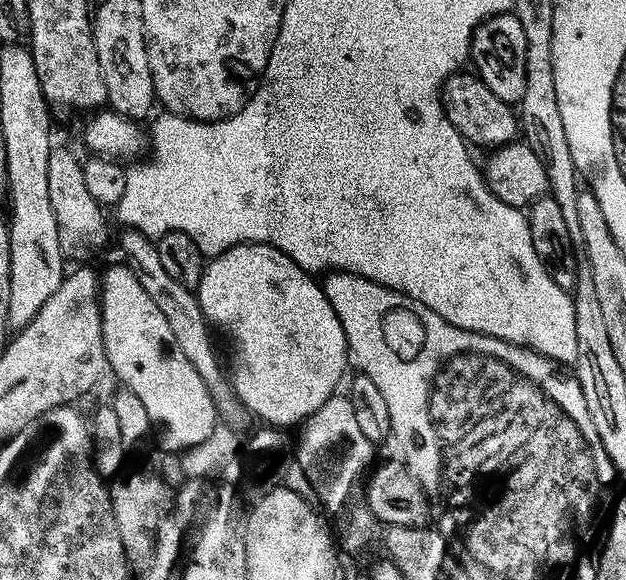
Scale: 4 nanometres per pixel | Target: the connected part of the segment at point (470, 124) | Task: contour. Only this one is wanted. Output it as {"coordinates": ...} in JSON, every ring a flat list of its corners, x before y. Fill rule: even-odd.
{"coordinates":[[461,70,444,81,440,100,444,104,446,118,450,118,454,130,458,130,460,137,469,145,481,144,484,150,495,150,501,144,513,143,518,136,518,116,513,105,499,100,494,90,490,90,479,76,467,76,466,72]]}

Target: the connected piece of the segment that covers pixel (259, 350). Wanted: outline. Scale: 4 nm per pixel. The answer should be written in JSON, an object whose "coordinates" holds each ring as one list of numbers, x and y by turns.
{"coordinates":[[239,244,205,263,200,285,195,289,205,320,213,329,221,328,232,347,230,383,236,393,243,393,244,383,252,384,256,380,257,388,249,390,247,403,272,404,276,400,275,384,289,384,289,388,280,392,284,399,280,412,268,412,263,420,265,425,281,430,288,430,291,424,303,424,322,402,329,400,339,389,336,387,344,376,344,367,350,364,342,322,338,322,338,314,334,314,323,287,312,280,315,279,282,254,282,250,268,244]]}

